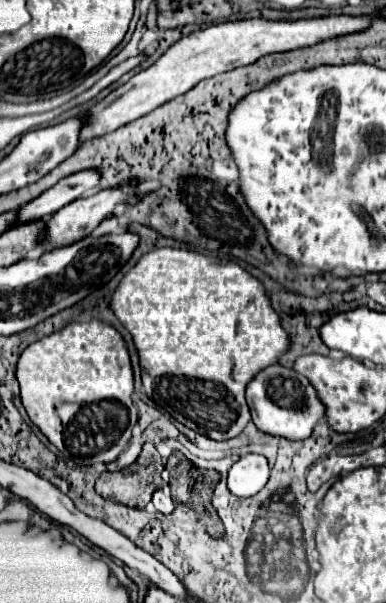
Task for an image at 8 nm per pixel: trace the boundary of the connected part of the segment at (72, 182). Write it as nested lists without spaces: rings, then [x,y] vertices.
[[[81,171],[61,179],[55,187],[47,189],[37,199],[29,201],[17,211],[17,223],[31,223],[37,219],[47,219],[61,207],[69,205],[77,197],[89,197],[99,191],[99,173],[97,171]]]

